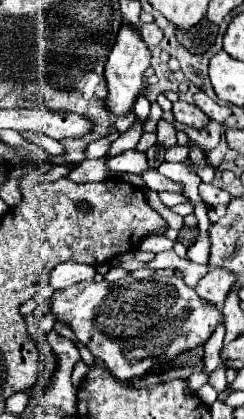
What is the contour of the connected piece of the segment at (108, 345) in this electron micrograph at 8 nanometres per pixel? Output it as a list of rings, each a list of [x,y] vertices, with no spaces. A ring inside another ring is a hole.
[[[152,277],[142,281],[132,279],[120,279],[116,283],[104,281],[82,281],[76,285],[70,285],[66,289],[60,289],[52,297],[52,313],[56,313],[58,321],[66,321],[76,337],[88,345],[92,355],[100,359],[106,369],[120,381],[130,381],[134,377],[140,377],[148,373],[152,367],[174,359],[178,353],[194,349],[198,345],[204,345],[208,337],[212,335],[216,323],[222,319],[222,313],[214,307],[202,301],[194,289],[190,289],[180,277]]]

